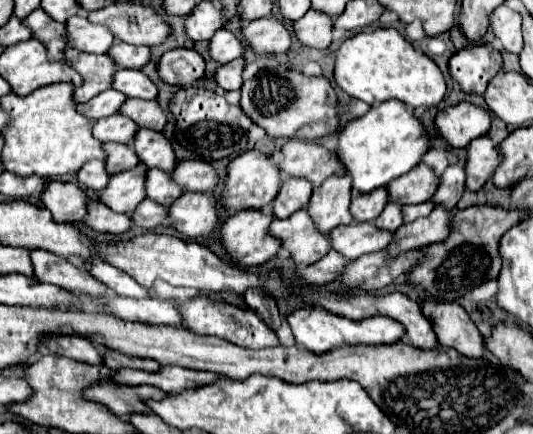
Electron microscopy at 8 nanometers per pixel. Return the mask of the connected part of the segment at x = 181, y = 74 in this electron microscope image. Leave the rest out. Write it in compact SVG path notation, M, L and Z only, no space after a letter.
M173 49L167 51L159 63L157 73L161 81L177 87L189 87L193 81L201 79L205 73L203 57L193 49Z

